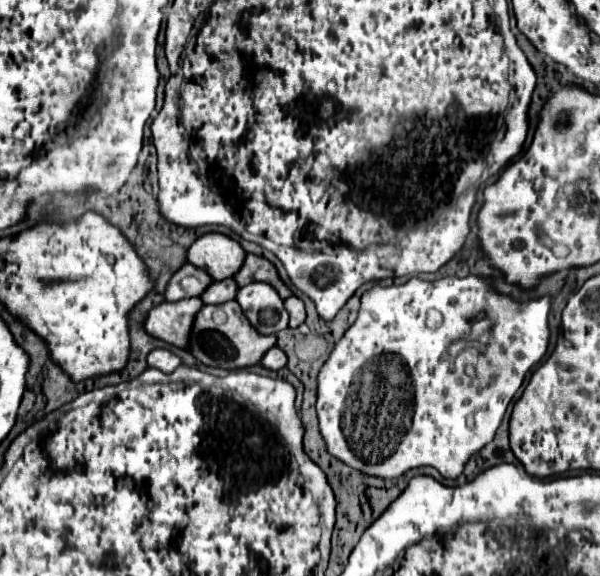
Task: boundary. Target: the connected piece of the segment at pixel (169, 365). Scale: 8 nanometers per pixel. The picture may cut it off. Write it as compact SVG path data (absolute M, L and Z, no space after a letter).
M156 349L148 355L148 361L150 361L150 367L154 369L160 369L164 373L172 373L178 365L182 365L180 357L176 357L174 353L166 351L166 349Z

